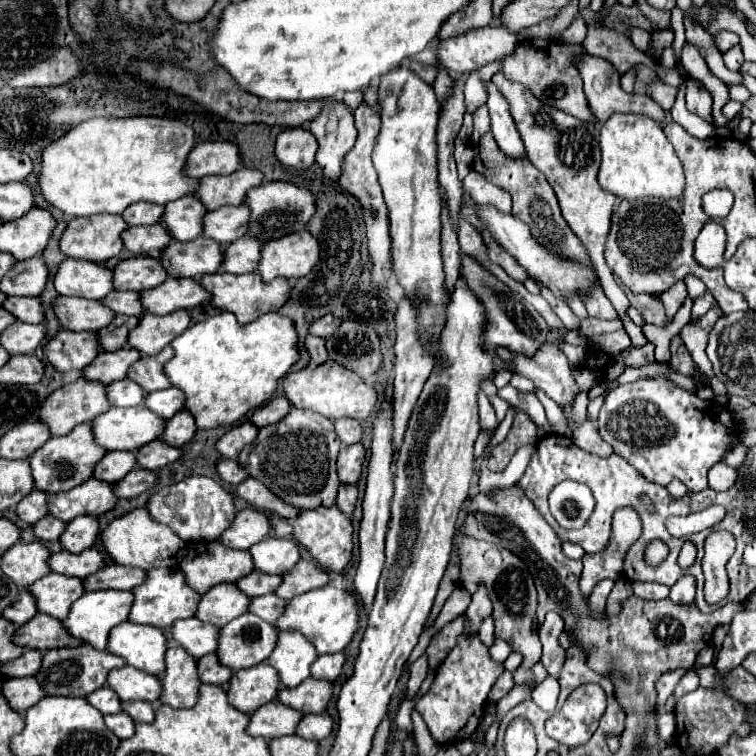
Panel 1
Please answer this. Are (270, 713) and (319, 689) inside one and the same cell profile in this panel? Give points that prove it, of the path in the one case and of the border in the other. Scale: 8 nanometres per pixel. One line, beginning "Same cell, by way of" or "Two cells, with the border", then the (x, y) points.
Two cells, with the border (277, 699), (279, 702), (283, 702), (283, 704), (292, 706), (294, 709), (299, 710), (299, 712), (302, 712), (304, 715)

